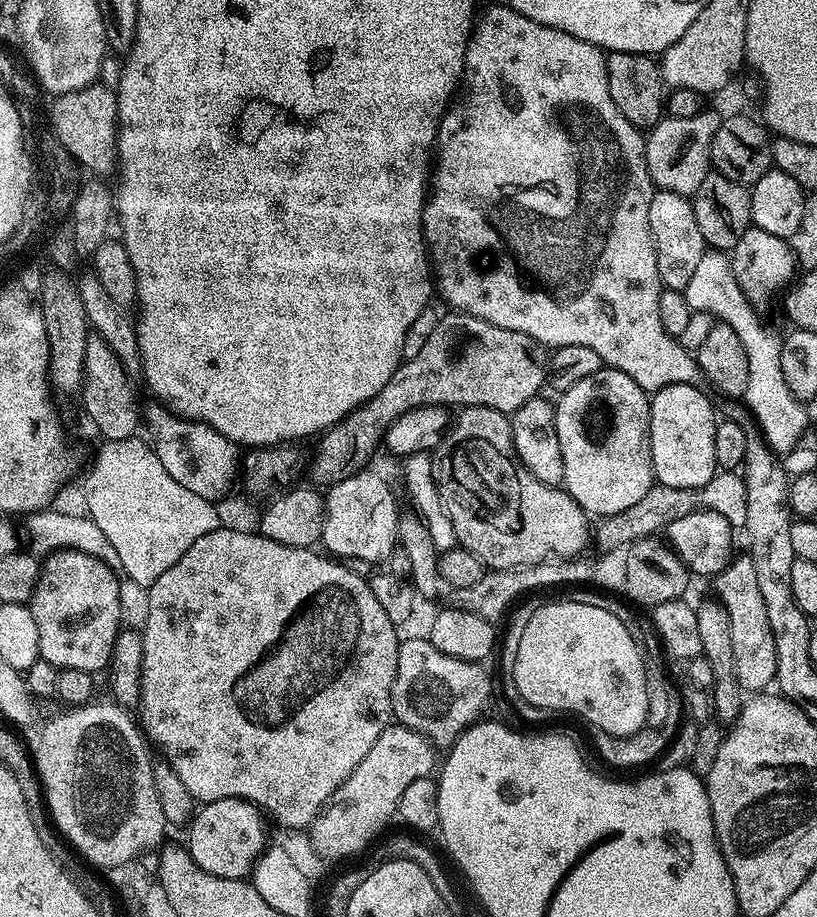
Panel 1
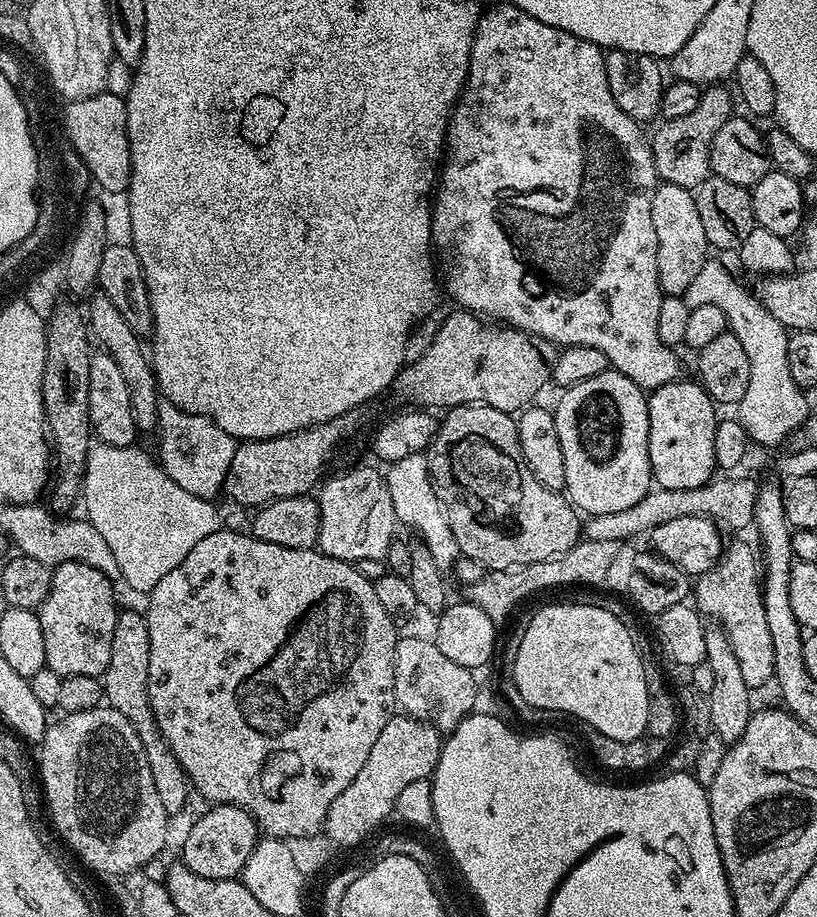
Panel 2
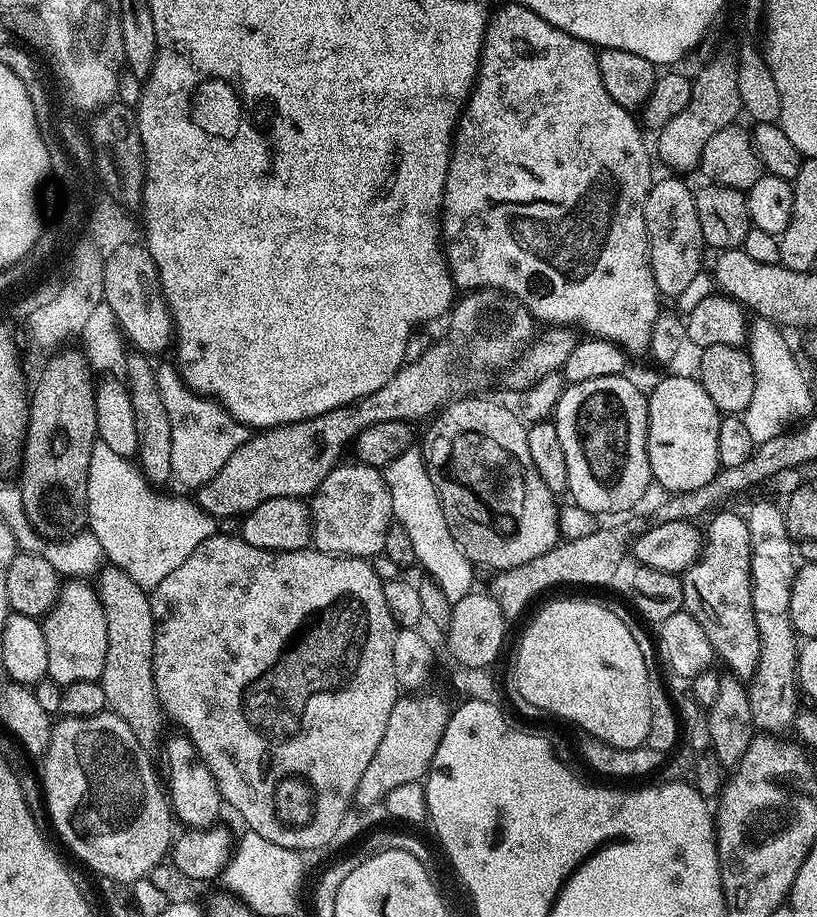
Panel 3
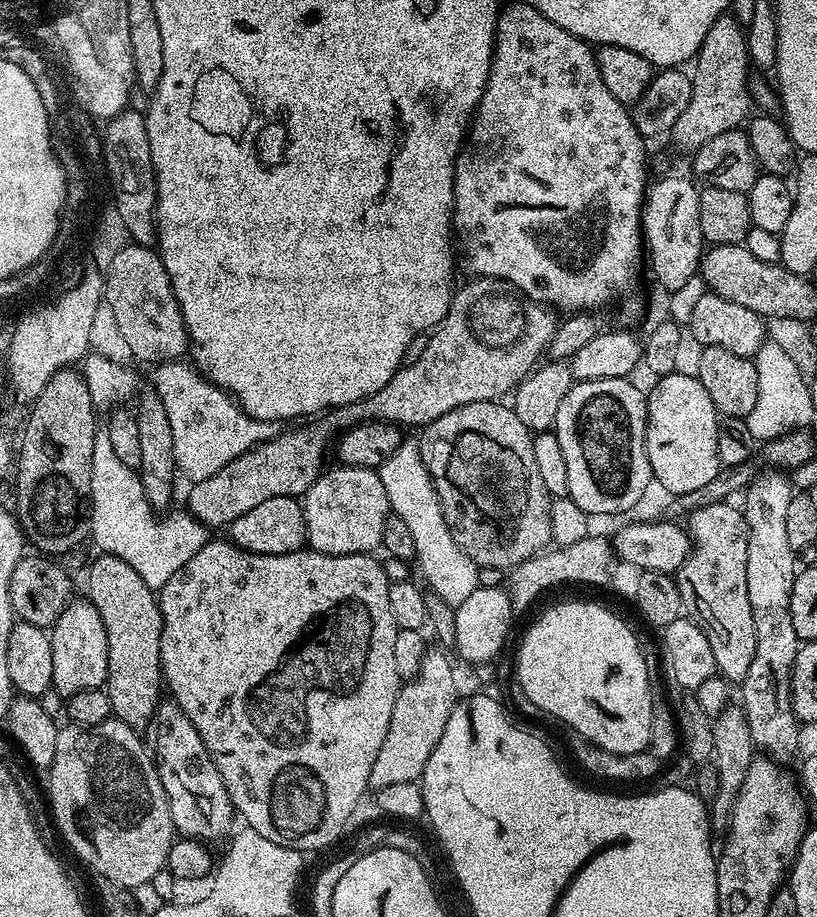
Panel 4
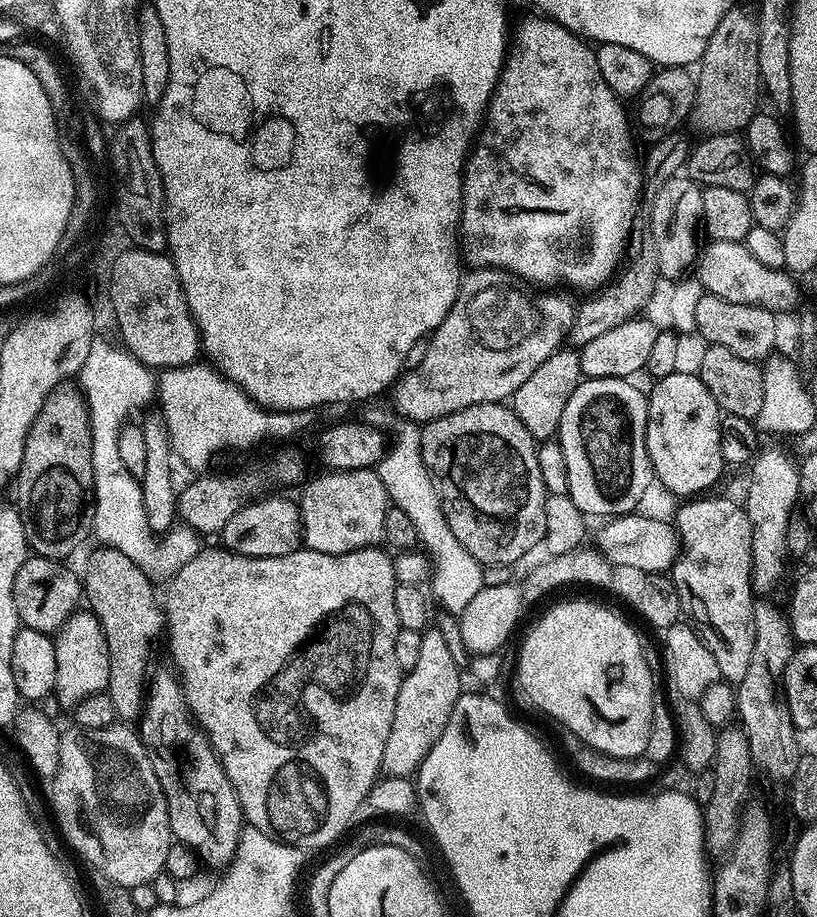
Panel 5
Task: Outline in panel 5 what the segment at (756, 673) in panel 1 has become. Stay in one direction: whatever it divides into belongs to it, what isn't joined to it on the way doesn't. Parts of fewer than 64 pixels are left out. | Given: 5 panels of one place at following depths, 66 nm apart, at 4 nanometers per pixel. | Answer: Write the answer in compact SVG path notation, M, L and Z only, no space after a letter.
M713 494L705 495L703 498L692 498L687 502L681 503L677 507L674 515L674 527L678 533L679 551L676 558L676 563L670 569L672 577L672 584L678 590L678 598L680 599L680 607L683 615L687 617L693 628L699 632L702 639L706 642L706 646L710 650L710 654L714 654L714 662L718 662L718 670L721 677L727 683L735 686L740 679L745 677L747 668L749 668L750 656L754 649L755 640L755 626L754 626L754 610L756 604L754 603L754 591L752 586L752 558L751 558L751 524L750 519L743 507L739 503L732 500L723 500L720 496L712 496Z

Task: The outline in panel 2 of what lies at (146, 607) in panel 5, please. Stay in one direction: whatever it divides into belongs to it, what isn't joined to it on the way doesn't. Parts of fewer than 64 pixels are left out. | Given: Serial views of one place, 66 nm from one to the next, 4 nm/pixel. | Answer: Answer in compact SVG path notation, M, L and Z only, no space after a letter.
M121 611L117 615L114 626L114 642L110 642L110 662L102 677L104 700L107 707L122 714L122 718L126 718L130 726L134 726L134 734L138 734L138 742L142 742L146 750L146 759L150 764L150 773L153 775L159 799L165 806L169 817L176 818L176 815L188 804L190 781L170 750L166 738L158 730L158 722L154 718L148 697L149 674L150 634L147 619L141 613L139 616L136 612Z

